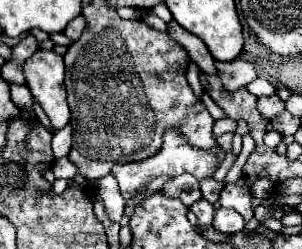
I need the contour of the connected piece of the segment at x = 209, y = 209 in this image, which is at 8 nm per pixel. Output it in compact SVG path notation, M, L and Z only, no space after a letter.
M199 199L199 201L197 201L197 203L193 203L193 207L189 207L189 209L197 215L197 219L199 219L199 223L201 223L201 225L211 225L215 207L213 207L207 199Z

